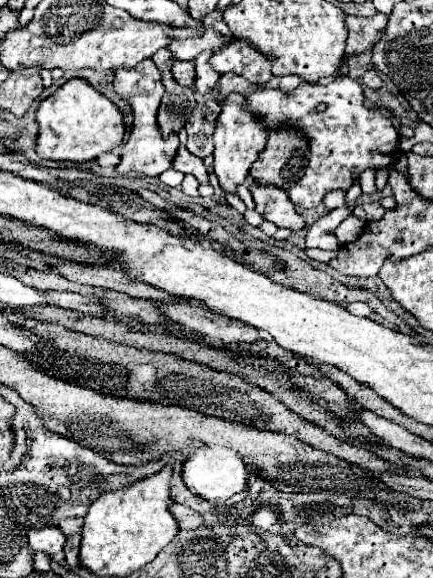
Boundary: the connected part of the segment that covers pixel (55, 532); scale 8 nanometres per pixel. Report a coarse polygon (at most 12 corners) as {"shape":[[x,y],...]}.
{"shape":[[57,525],[29,529],[33,553],[51,557],[61,553],[67,541]]}

